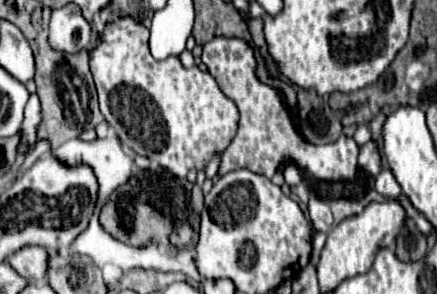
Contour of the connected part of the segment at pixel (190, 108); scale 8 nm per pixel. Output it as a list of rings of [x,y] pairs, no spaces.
[[[118,17],[98,33],[100,43],[90,51],[90,71],[98,89],[100,111],[106,123],[116,131],[122,145],[134,153],[158,161],[164,169],[178,177],[186,177],[188,171],[204,169],[216,151],[224,151],[236,135],[238,109],[220,91],[216,79],[210,73],[200,71],[196,65],[186,69],[178,57],[158,61],[150,55],[148,39],[150,31],[132,17]]]

